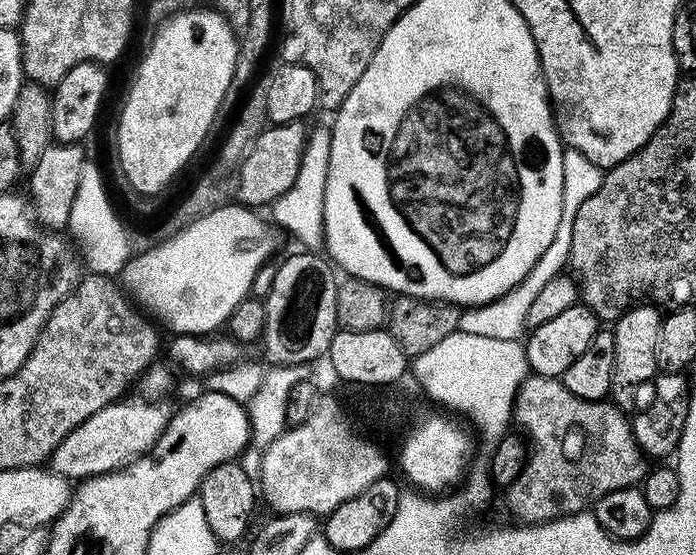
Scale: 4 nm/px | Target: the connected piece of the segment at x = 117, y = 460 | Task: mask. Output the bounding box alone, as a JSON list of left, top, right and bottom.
[50,398,174,482]

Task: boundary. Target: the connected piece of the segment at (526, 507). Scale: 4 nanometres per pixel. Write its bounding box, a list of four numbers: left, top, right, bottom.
[503,374,646,525]

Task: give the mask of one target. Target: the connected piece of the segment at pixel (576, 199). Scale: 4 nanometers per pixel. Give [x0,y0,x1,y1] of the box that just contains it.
[459,148,604,340]

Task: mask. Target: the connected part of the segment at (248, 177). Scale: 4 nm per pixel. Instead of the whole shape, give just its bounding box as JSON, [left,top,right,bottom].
[234,123,306,209]

